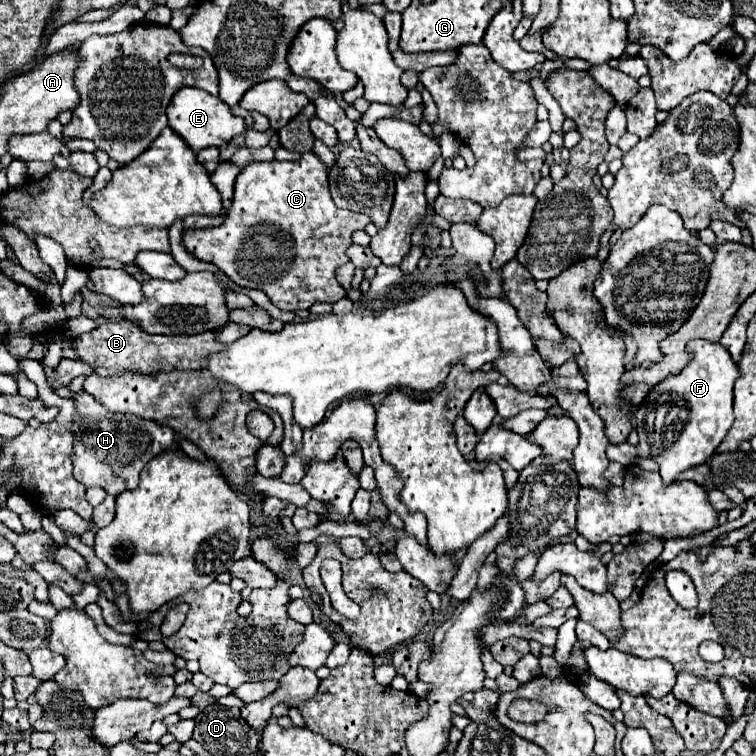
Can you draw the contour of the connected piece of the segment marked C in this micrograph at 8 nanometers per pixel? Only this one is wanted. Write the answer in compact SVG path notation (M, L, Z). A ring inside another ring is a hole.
M304 153L298 161L264 161L264 163L252 163L248 167L244 167L240 171L240 175L236 177L236 183L234 183L234 199L232 199L232 207L228 209L226 213L226 219L220 227L216 229L194 229L192 233L184 233L182 235L182 243L184 247L196 255L198 259L202 261L208 261L208 263L214 263L216 267L220 267L232 281L236 281L238 285L242 287L252 287L252 289L260 289L264 291L272 303L278 305L278 309L286 309L286 311L298 311L298 309L308 309L312 303L316 301L328 301L328 303L336 303L340 301L342 297L346 297L346 291L344 287L338 283L336 279L336 269L344 263L348 263L348 255L346 255L346 249L352 245L352 233L356 229L364 229L366 225L370 223L370 217L368 215L362 215L362 213L354 213L354 211L348 211L348 209L338 209L330 197L330 191L328 191L328 169L326 165L320 163L320 159L314 155L314 153Z

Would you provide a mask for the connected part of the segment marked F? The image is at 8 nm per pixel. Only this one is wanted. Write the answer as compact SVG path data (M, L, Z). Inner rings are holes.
M694 339L688 343L686 351L692 353L690 363L680 373L668 375L654 387L654 401L648 397L636 407L634 417L640 443L636 447L628 443L608 447L608 459L622 465L630 465L632 457L654 459L660 465L664 485L674 483L682 471L706 463L734 423L732 387L736 377L740 377L738 365L720 343ZM700 423L708 423L708 433Z

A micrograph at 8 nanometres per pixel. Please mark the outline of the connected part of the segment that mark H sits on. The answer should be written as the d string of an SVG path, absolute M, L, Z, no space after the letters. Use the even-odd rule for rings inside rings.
M72 393L70 399L76 403L76 417L74 417L74 433L76 433L76 455L74 459L74 477L84 483L86 487L102 487L108 495L120 495L124 491L132 491L138 487L138 475L142 471L142 467L154 459L156 455L164 453L164 451L176 451L180 449L178 441L176 441L176 433L168 427L156 425L152 421L144 421L140 417L128 417L122 413L110 413L108 409L104 409L104 405L100 405L92 395L88 393Z

